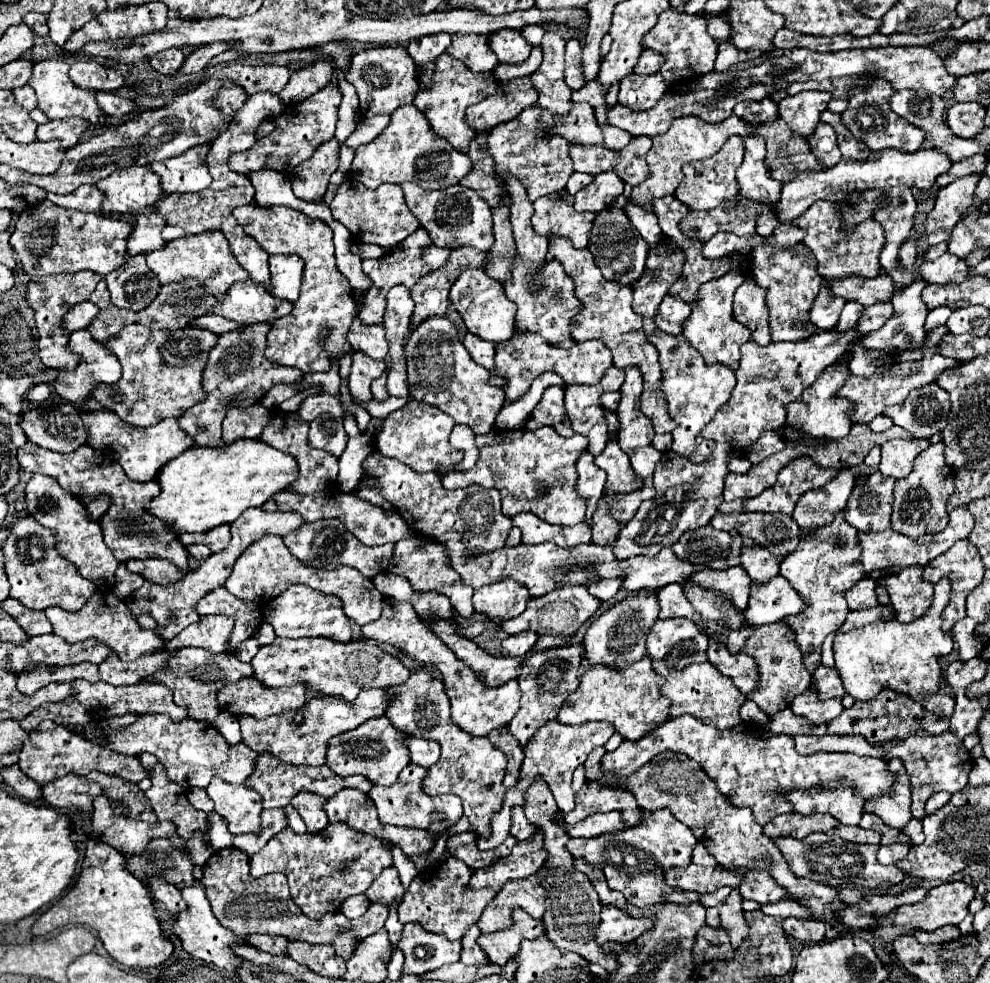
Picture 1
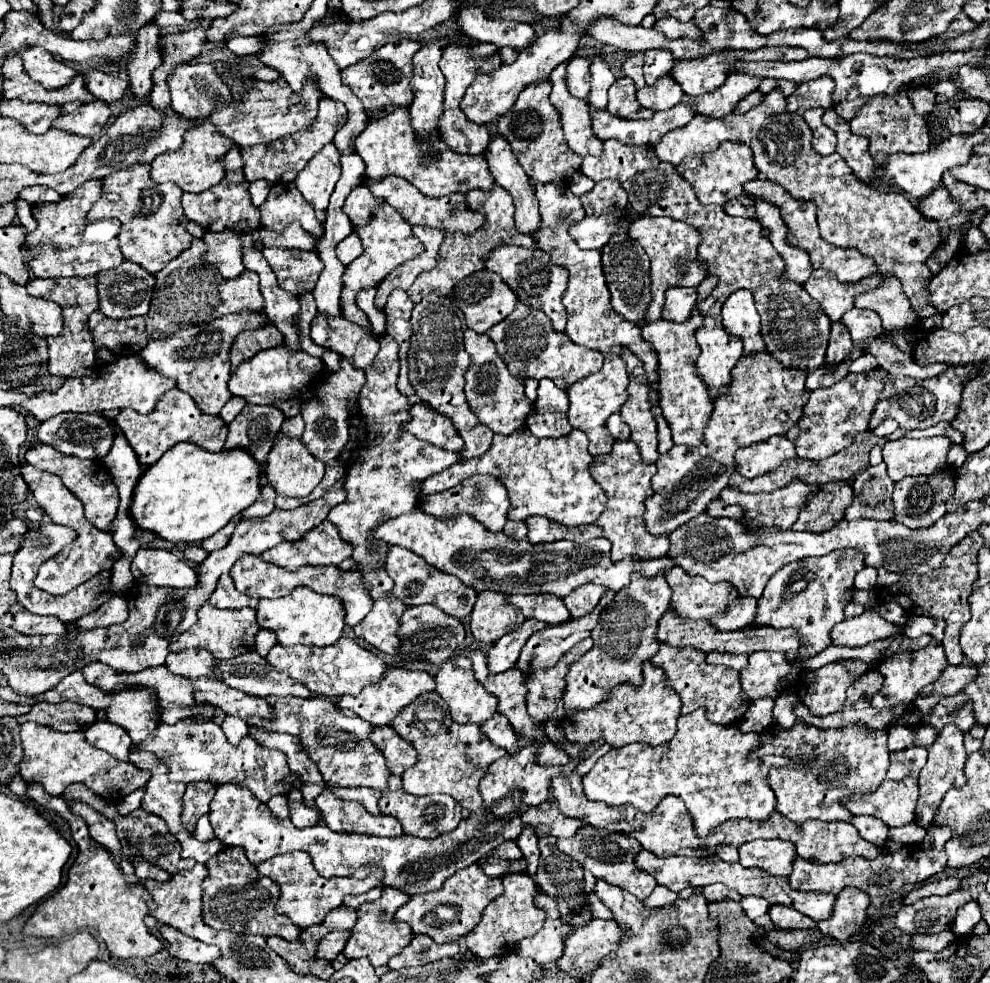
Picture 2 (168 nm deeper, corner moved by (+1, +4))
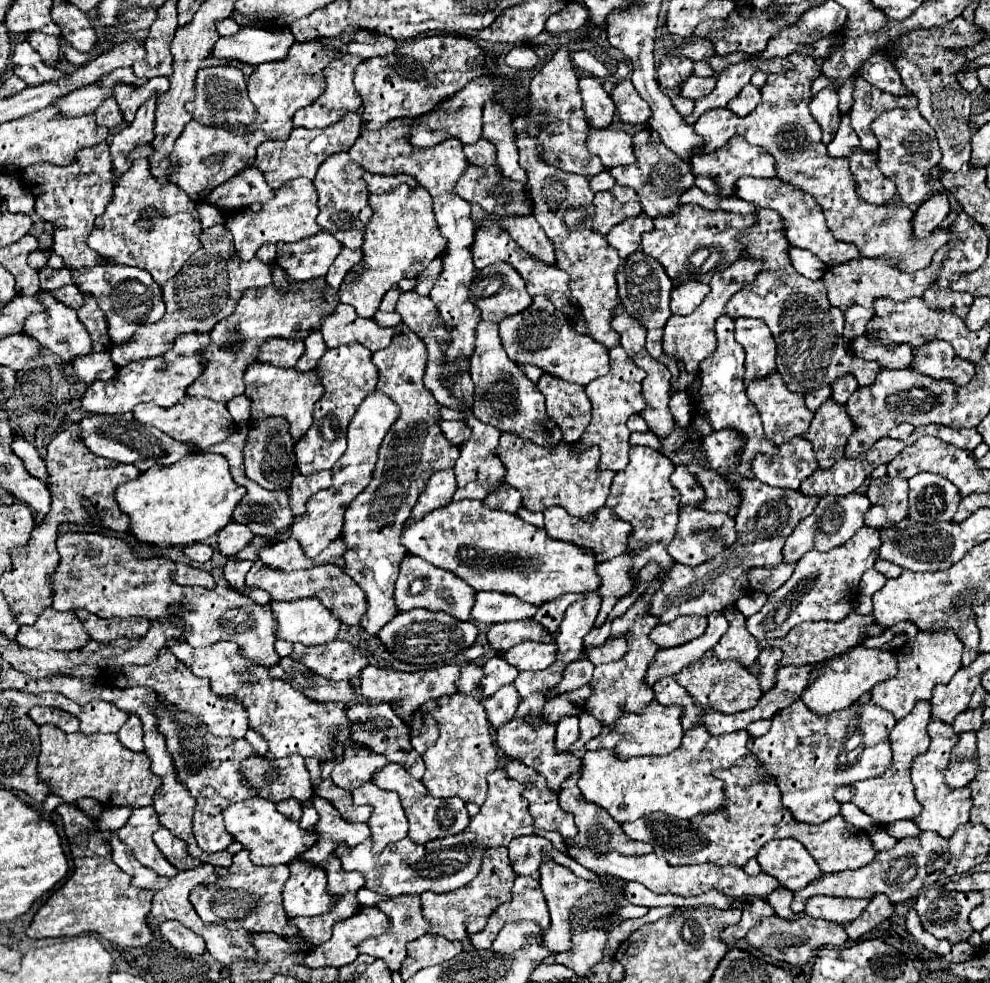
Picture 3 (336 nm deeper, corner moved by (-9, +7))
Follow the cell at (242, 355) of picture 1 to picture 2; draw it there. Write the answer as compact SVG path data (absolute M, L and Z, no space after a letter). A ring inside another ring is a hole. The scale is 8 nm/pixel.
M266 325L264 329L240 333L240 337L236 337L236 341L232 345L232 357L230 357L232 369L236 369L240 363L252 359L258 351L274 349L274 347L280 347L282 343L284 343L282 333L274 325Z

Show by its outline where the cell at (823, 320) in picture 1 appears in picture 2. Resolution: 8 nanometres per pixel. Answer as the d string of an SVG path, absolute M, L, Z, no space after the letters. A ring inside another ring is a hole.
M816 269L804 283L804 289L812 299L820 303L824 313L828 313L830 321L838 321L846 311L854 307L856 295L866 293L868 289L878 289L880 281L882 275L874 273L858 283L842 283L826 269Z

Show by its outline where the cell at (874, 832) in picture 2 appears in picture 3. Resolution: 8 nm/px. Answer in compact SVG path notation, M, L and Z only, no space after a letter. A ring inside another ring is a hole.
M842 804L840 814L842 814L852 826L858 826L860 830L870 832L870 830L874 830L874 828L880 828L878 822L874 822L872 818L868 818L868 814L864 814L862 810L858 810L858 806L854 806L854 804Z

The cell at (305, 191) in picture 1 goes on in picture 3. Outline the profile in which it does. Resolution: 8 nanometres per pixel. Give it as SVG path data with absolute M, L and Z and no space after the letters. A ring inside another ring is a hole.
M342 152L342 154L334 154L326 158L326 162L322 162L322 166L318 168L316 178L312 180L318 190L318 206L320 206L318 224L326 232L334 234L342 246L352 250L362 248L364 226L368 218L372 216L368 206L368 188L366 188L366 182L362 182L362 174L364 174L362 166L352 162L350 156Z

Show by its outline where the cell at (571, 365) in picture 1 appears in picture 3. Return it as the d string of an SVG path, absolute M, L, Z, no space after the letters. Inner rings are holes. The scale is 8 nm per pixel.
M534 296L532 304L526 310L522 310L522 314L504 318L500 322L500 338L506 354L514 362L538 366L546 374L554 374L566 382L586 386L598 376L606 376L606 372L610 372L608 350L590 336L576 332L570 326L568 318L562 312L558 312L546 296Z

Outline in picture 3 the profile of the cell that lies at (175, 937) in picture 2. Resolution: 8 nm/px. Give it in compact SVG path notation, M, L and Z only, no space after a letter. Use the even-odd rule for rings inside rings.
M166 920L164 924L160 924L160 932L180 952L186 952L190 956L198 956L206 952L206 944L202 942L202 938L198 938L194 932L190 932L180 922Z

